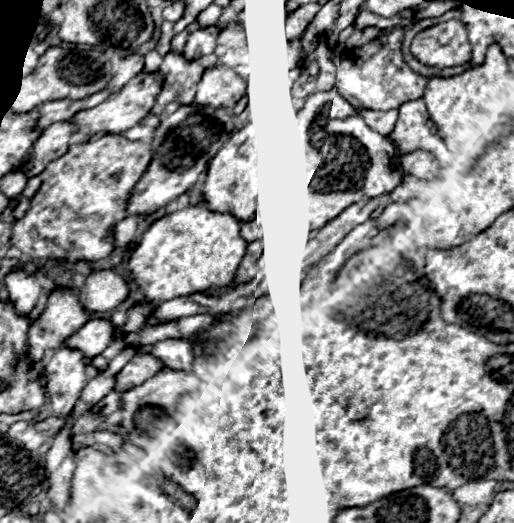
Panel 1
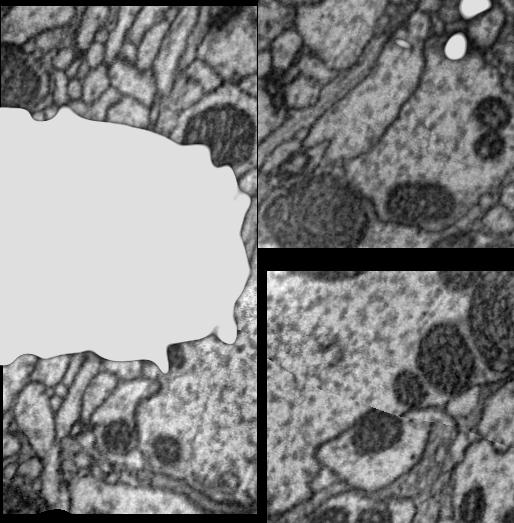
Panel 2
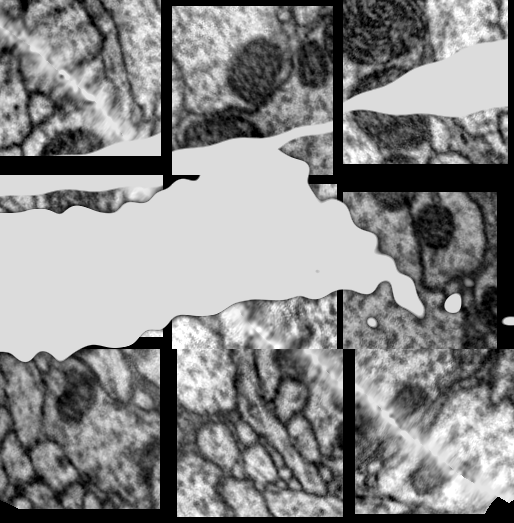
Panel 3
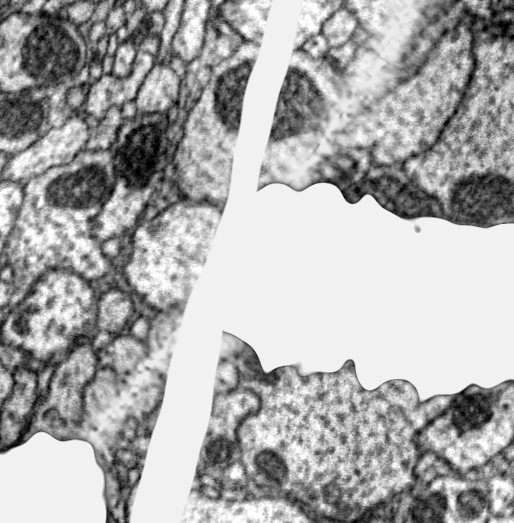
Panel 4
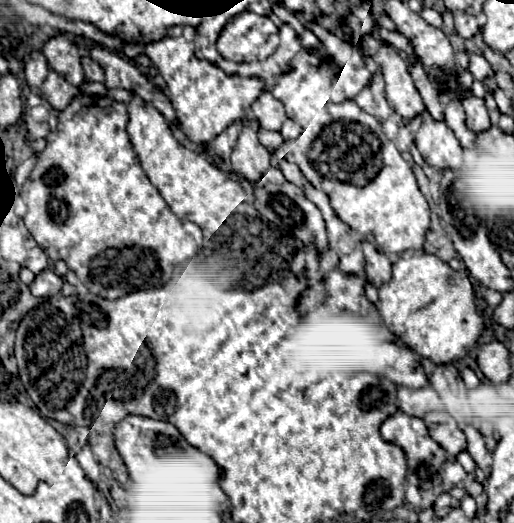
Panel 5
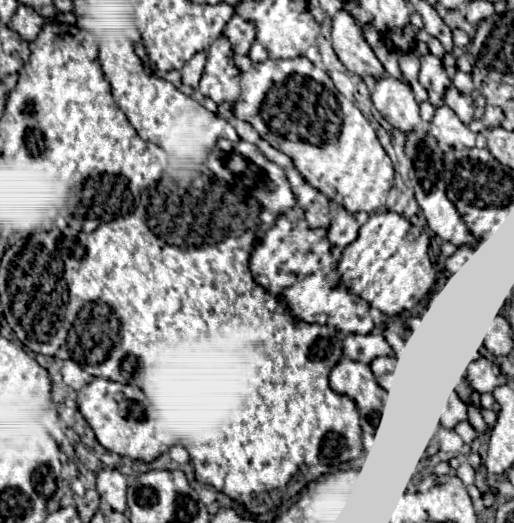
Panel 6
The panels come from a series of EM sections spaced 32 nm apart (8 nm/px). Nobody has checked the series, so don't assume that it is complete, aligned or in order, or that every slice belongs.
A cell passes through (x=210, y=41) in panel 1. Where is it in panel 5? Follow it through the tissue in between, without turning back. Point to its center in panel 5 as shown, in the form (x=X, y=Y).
(x=476, y=112)

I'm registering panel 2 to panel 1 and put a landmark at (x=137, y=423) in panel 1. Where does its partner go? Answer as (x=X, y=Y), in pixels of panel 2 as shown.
(x=106, y=442)

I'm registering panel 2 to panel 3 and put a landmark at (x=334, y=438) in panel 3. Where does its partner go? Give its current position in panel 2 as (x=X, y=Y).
(x=111, y=421)

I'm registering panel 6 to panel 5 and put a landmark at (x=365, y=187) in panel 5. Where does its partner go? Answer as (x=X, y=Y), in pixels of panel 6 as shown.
(x=332, y=148)

